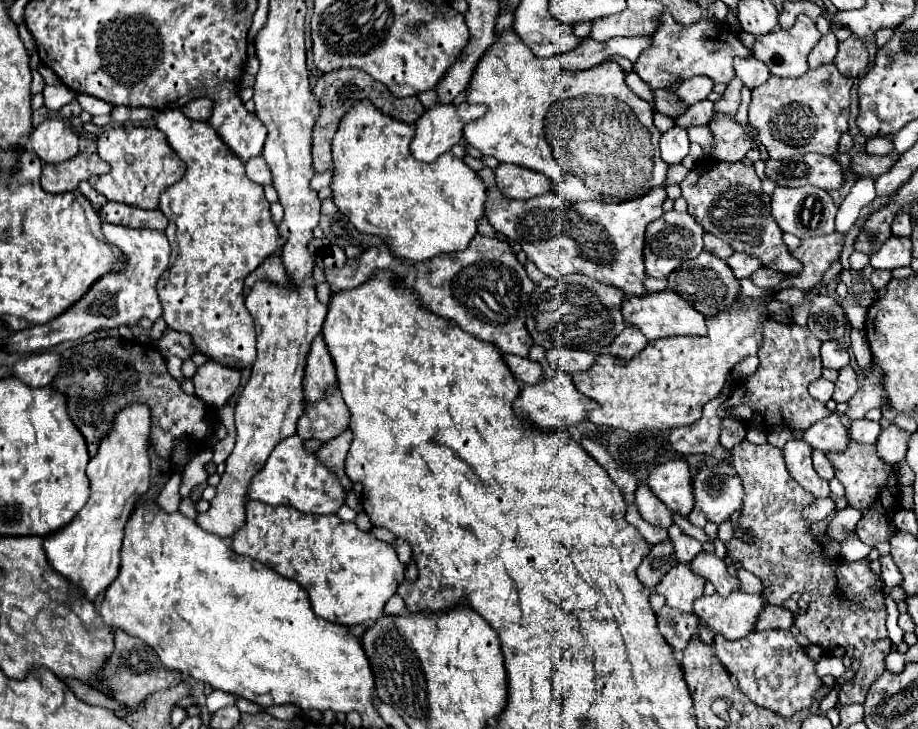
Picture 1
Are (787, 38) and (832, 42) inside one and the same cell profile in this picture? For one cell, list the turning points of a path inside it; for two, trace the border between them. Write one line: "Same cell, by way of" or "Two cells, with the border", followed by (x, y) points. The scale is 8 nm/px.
Two cells, with the border (809, 69), (809, 65), (807, 62), (808, 55), (810, 54), (810, 51), (816, 46), (816, 43), (818, 43), (818, 41), (822, 38), (822, 35)

